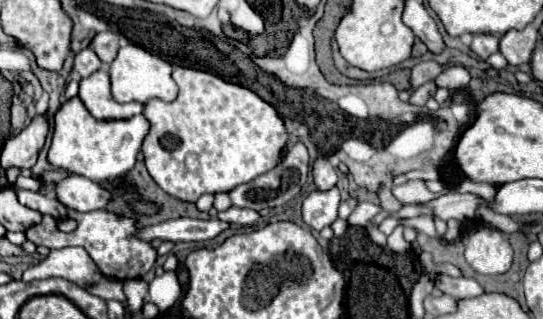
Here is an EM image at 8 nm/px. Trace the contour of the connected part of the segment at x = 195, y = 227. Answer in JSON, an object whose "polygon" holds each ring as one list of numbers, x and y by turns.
{"polygon":[[177,218,155,226,141,226,135,236,145,242,151,242,155,238,161,242,203,242,203,240,213,240,219,232,227,228,229,224,223,224,217,218,211,220]]}

